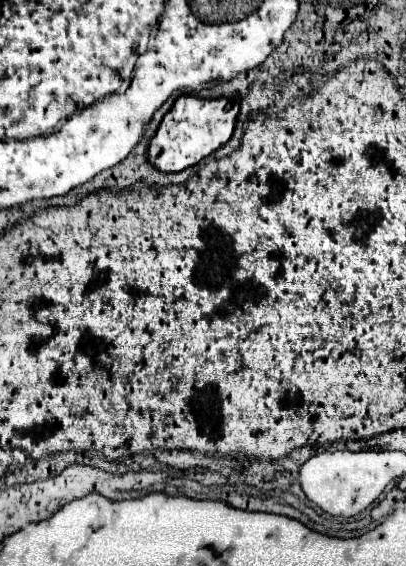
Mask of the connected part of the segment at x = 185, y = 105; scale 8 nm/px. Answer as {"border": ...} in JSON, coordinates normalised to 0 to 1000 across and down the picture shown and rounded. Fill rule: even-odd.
{"border":[[[446,168],[431,186],[411,196],[401,207],[387,235],[377,239],[367,263],[362,263],[362,284],[372,295],[401,302],[401,306],[441,306],[461,295],[485,292],[500,277],[534,267],[544,256],[564,249],[574,239],[574,217],[589,200],[589,182],[574,182],[574,175],[485,175],[475,168]]]}

